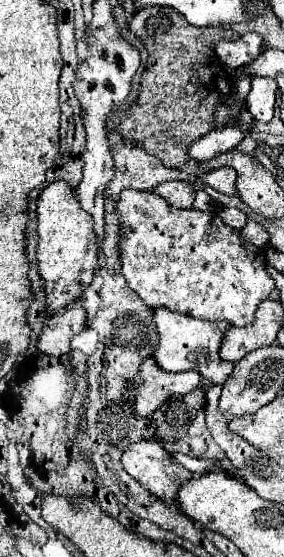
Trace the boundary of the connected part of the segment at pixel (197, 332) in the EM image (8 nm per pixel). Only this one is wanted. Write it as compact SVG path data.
M163 306L153 310L153 322L155 322L157 336L159 336L159 342L153 348L153 358L165 372L195 370L203 378L209 378L213 384L223 384L231 376L233 364L219 358L219 342L223 338L223 330L227 330L229 322L197 320L191 316L175 314Z

